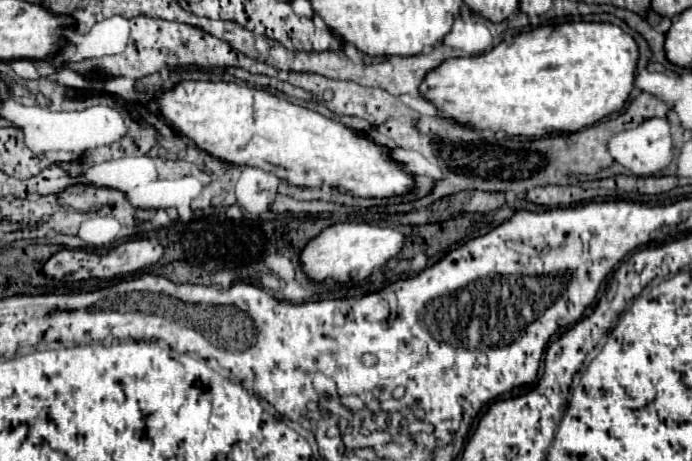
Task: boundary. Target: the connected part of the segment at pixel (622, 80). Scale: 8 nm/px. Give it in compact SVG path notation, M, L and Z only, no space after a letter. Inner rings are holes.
M563 22L563 24L551 24L551 26L541 26L537 30L521 32L513 38L511 44L501 42L497 44L489 54L479 54L479 56L465 56L465 58L447 58L443 60L437 68L429 70L419 86L421 96L435 104L435 108L443 114L449 114L449 118L457 124L467 124L475 130L491 130L491 132L505 132L507 136L531 136L531 138L541 138L545 134L571 134L579 132L587 126L593 126L601 118L609 116L611 112L617 112L623 108L623 104L629 98L629 92L633 90L633 78L635 78L635 64L637 64L637 44L635 40L625 34L619 26L613 24L595 24L595 22Z

